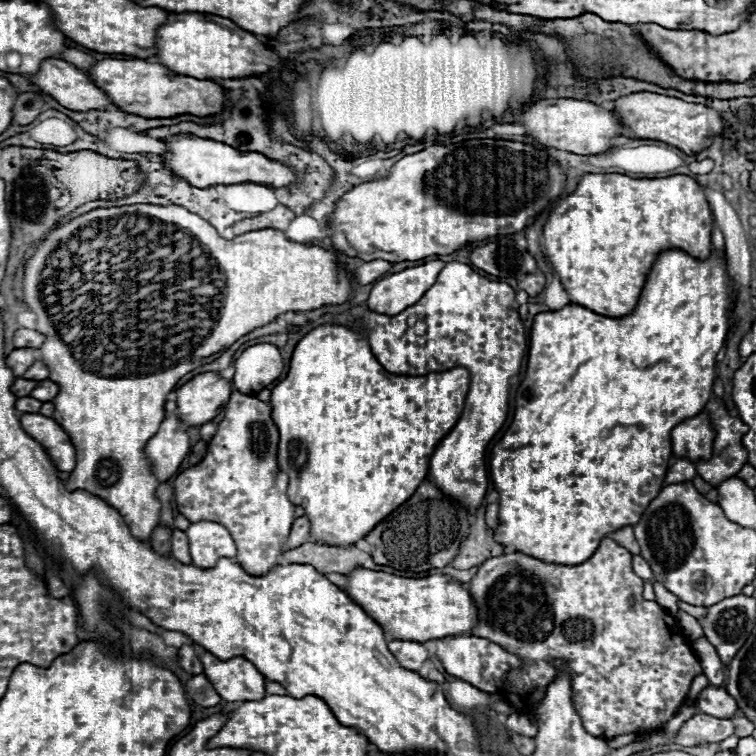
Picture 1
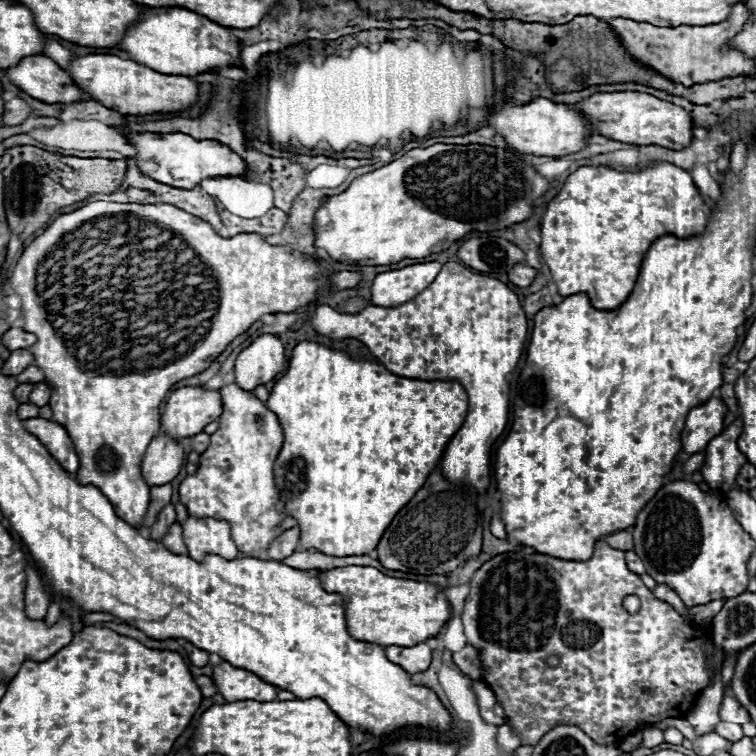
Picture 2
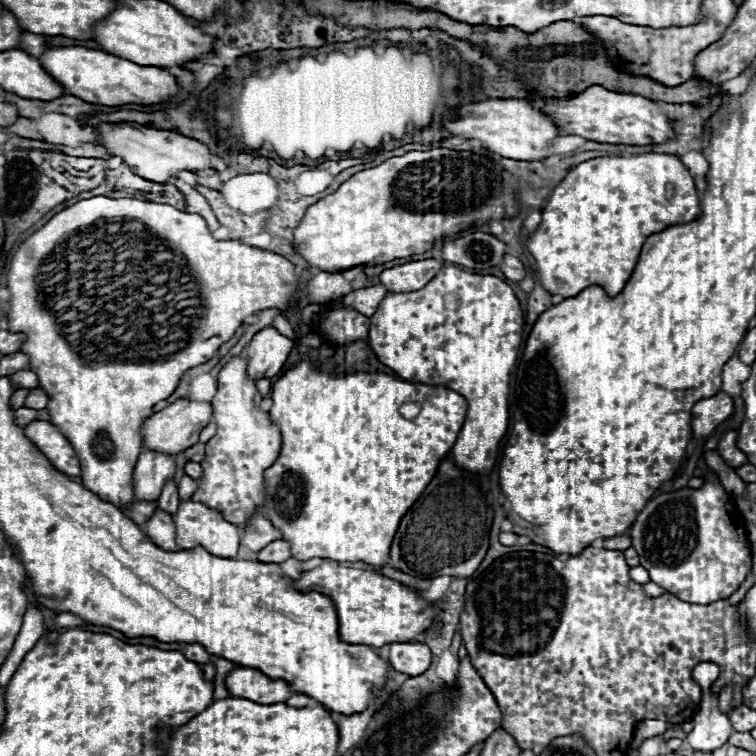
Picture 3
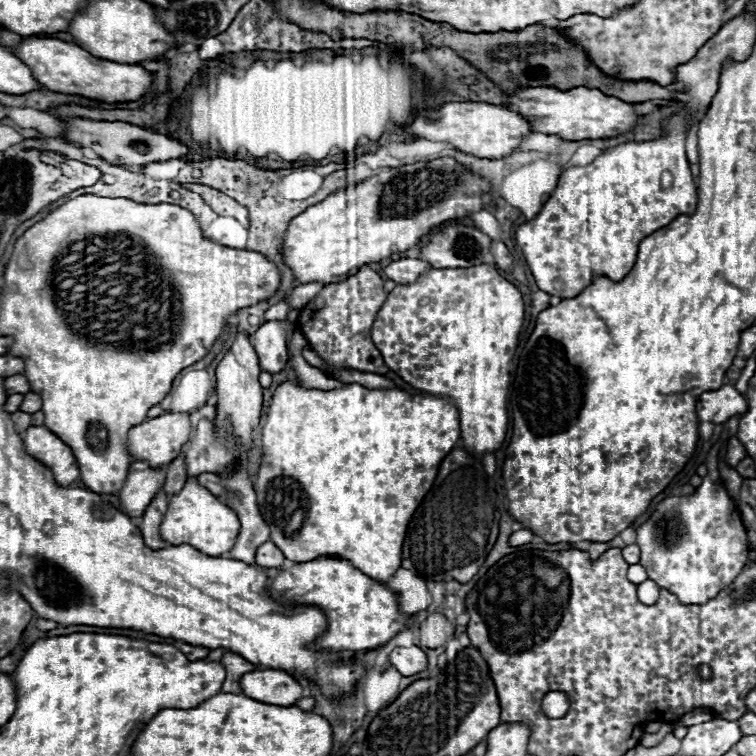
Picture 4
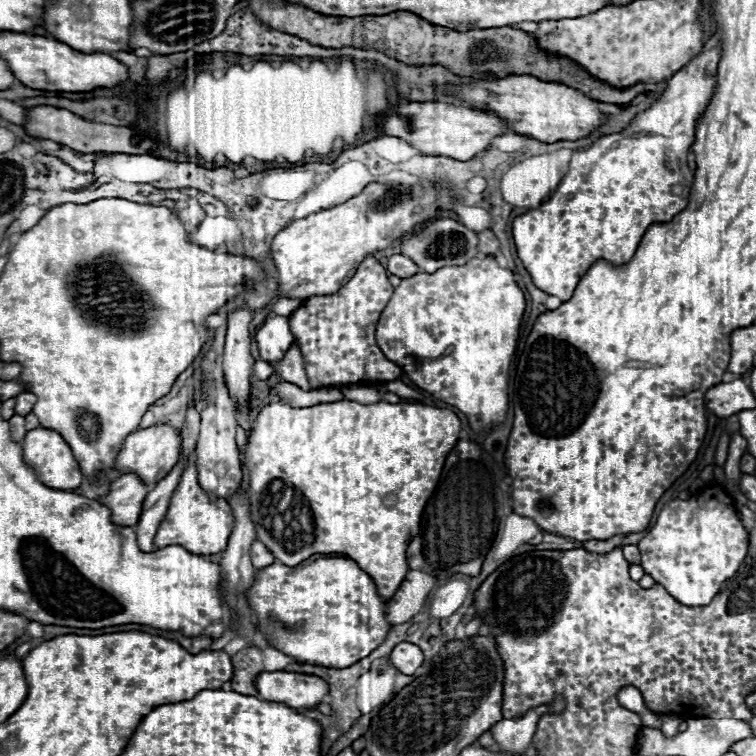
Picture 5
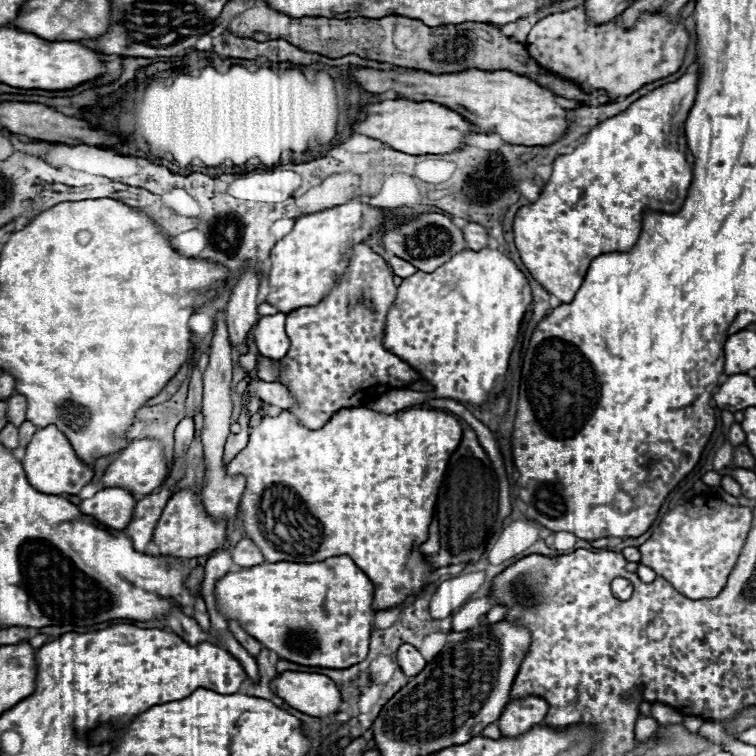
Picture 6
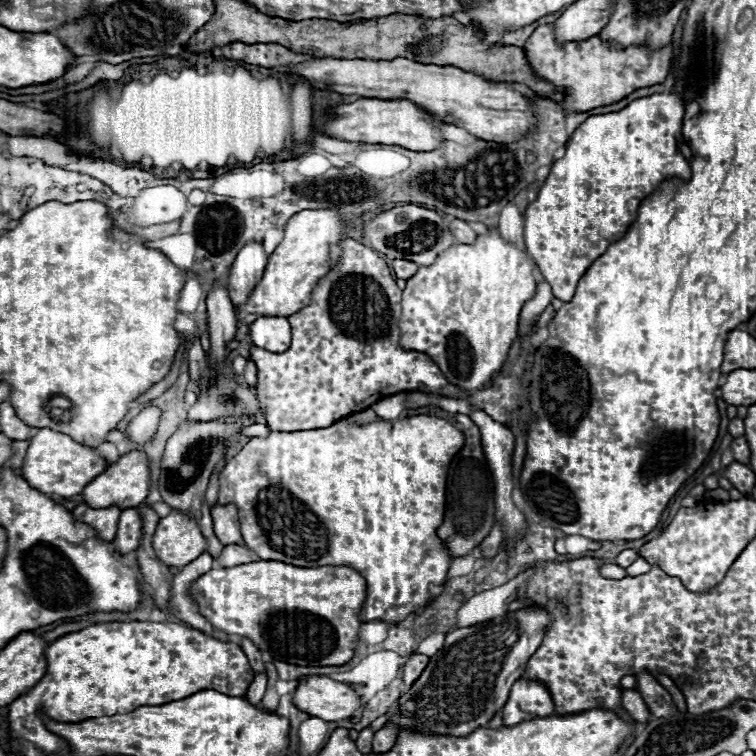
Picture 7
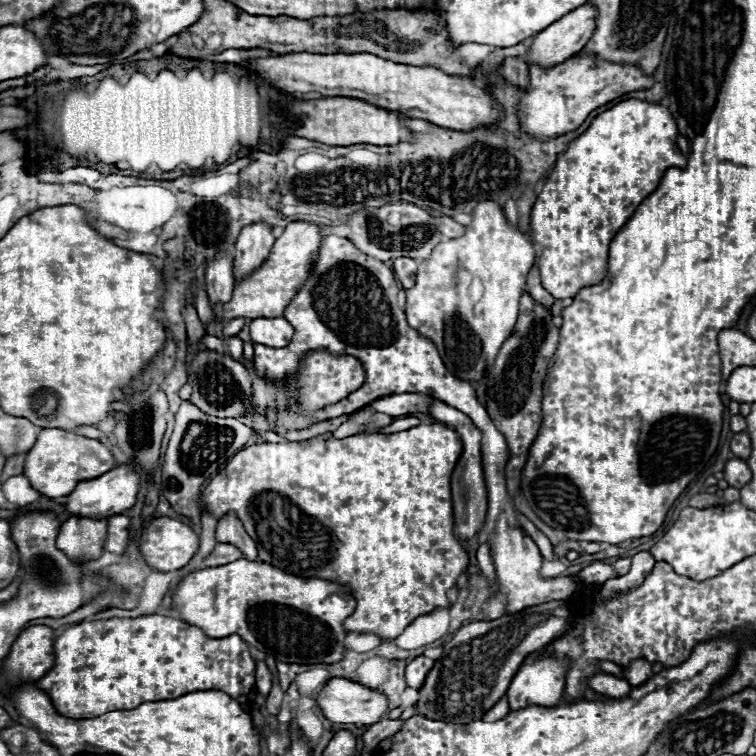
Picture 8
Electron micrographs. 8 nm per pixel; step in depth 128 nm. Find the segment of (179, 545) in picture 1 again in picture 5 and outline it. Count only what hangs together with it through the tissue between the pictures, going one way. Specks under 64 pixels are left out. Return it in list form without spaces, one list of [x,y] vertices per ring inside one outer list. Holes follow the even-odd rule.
[[[180,458],[178,464],[172,468],[172,472],[164,480],[160,480],[160,484],[156,484],[146,494],[146,500],[144,500],[144,506],[142,506],[142,514],[140,514],[140,520],[136,524],[138,546],[140,546],[142,552],[156,550],[152,540],[154,540],[154,534],[156,534],[156,530],[160,526],[160,520],[164,518],[164,512],[168,510],[172,494],[174,494],[176,486],[180,484],[182,472],[184,472],[184,460]]]

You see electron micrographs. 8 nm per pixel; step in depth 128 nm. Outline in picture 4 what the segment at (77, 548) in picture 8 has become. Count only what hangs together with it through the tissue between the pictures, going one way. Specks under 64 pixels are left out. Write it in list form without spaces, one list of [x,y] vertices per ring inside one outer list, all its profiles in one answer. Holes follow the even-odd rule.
[[[132,462],[128,470],[128,478],[118,492],[120,498],[120,510],[130,516],[138,518],[144,514],[144,508],[152,502],[152,496],[162,488],[166,478],[166,470],[154,470],[148,468],[144,462]]]

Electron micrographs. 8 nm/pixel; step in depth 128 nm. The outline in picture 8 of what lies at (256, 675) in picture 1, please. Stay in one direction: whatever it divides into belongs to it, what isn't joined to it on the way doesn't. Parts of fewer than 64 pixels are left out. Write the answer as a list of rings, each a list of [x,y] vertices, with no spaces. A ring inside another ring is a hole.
[[[332,678],[318,694],[324,716],[336,724],[376,724],[388,718],[388,696],[346,678]]]

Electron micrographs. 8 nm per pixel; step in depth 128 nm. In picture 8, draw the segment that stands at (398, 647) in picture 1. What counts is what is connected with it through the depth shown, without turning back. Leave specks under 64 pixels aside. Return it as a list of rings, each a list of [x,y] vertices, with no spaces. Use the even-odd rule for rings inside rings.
[[[426,656],[414,658],[406,666],[406,682],[408,682],[408,686],[414,688],[414,690],[420,690],[424,686],[424,680],[426,680],[428,672],[432,670],[432,666],[434,666],[432,658],[426,658]]]

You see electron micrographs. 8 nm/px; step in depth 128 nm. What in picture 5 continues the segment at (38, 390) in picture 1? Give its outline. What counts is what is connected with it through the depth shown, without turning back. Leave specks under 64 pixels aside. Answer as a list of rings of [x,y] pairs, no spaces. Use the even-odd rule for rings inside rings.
[[[22,392],[16,396],[16,414],[18,416],[26,416],[32,412],[32,406],[36,404],[36,396],[30,394],[30,392]]]

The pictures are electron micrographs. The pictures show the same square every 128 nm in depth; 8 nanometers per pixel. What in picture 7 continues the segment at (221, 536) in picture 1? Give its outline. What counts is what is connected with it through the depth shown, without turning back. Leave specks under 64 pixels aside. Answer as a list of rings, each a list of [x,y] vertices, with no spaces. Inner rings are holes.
[[[172,510],[168,516],[160,518],[152,548],[162,564],[186,566],[206,552],[206,538],[192,518]]]

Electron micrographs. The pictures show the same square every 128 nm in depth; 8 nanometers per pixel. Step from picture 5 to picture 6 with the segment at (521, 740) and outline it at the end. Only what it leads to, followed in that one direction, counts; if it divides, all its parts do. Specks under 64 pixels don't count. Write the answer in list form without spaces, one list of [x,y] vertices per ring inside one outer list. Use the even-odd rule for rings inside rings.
[[[526,696],[508,702],[498,724],[504,736],[520,736],[540,724],[548,712],[548,702],[540,696]]]

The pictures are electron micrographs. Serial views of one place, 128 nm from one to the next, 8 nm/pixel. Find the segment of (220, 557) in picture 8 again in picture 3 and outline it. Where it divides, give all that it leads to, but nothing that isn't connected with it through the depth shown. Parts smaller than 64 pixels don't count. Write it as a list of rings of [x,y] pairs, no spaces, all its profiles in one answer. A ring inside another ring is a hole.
[[[274,540],[274,542],[268,544],[266,548],[262,548],[256,558],[258,558],[260,562],[266,562],[266,564],[270,564],[270,562],[280,564],[280,562],[284,562],[286,558],[290,558],[290,544],[284,542],[284,540]]]

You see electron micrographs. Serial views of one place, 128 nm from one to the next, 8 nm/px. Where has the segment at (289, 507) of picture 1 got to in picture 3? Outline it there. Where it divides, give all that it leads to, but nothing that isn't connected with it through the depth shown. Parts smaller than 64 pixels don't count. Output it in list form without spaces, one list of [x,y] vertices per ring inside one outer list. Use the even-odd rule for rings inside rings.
[[[238,354],[218,374],[218,392],[212,400],[218,430],[206,444],[206,458],[202,460],[204,476],[198,480],[198,490],[192,496],[196,502],[220,510],[232,524],[246,524],[252,512],[264,506],[264,470],[274,464],[280,452],[280,432],[268,414],[260,410],[262,396],[256,380],[250,380],[246,370],[248,360]]]

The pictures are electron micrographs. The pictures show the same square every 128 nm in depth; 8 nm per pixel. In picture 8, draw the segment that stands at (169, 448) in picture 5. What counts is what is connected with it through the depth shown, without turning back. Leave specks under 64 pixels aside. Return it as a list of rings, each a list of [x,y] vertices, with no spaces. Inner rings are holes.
[[[116,466],[114,470],[92,478],[92,480],[84,480],[80,482],[74,492],[68,496],[66,502],[66,512],[72,516],[82,516],[82,518],[92,518],[92,520],[104,520],[110,518],[114,514],[120,514],[128,508],[134,506],[136,502],[136,494],[138,494],[138,486],[140,486],[140,478],[138,472],[134,472],[128,466]]]

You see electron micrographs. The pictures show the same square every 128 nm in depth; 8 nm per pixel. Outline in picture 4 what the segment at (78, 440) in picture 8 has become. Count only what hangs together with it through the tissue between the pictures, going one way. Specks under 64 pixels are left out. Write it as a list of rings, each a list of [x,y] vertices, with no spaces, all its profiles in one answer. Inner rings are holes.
[[[30,426],[24,432],[24,448],[54,474],[58,486],[70,486],[80,478],[72,450],[48,428]]]

